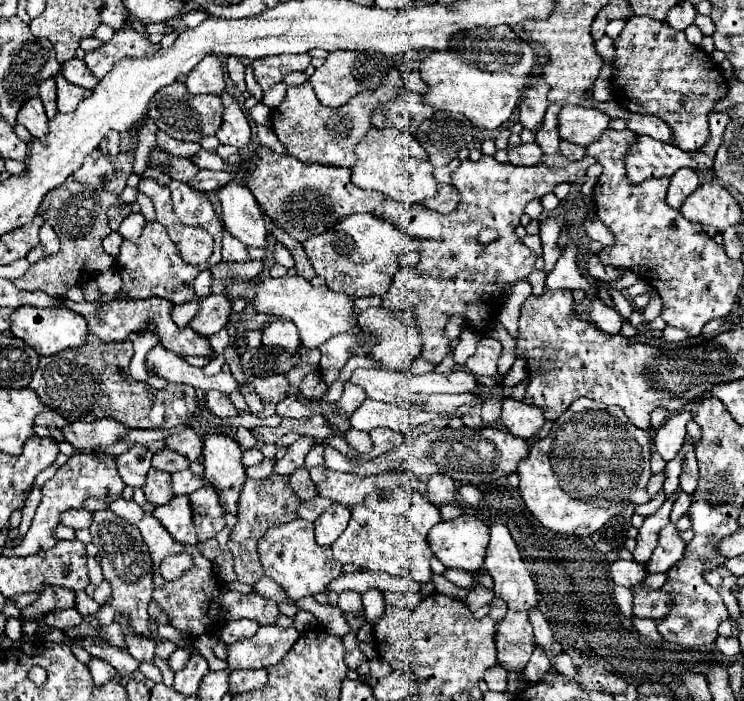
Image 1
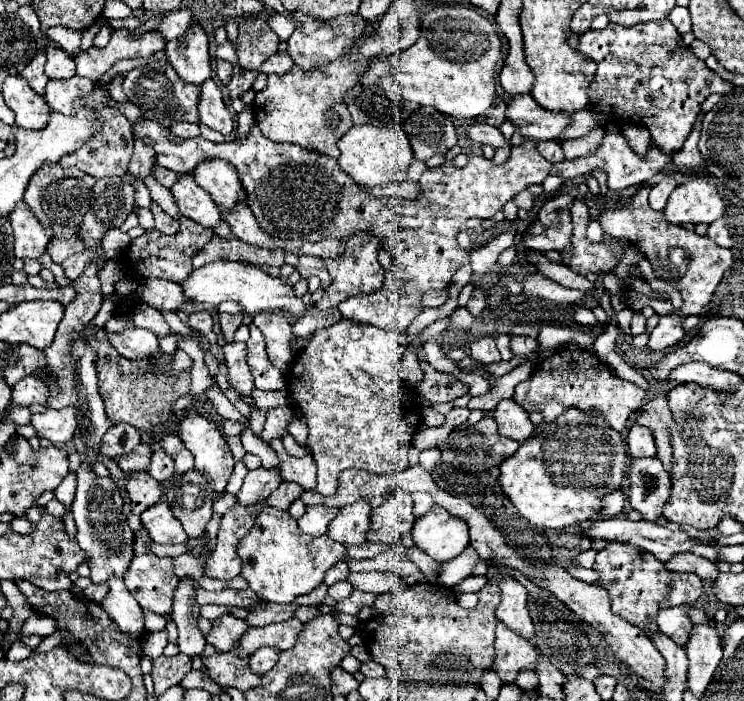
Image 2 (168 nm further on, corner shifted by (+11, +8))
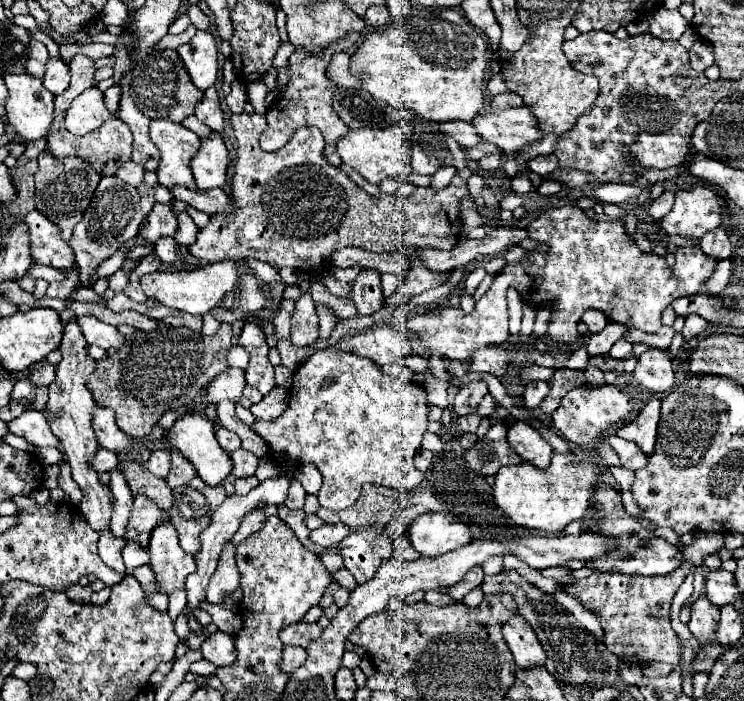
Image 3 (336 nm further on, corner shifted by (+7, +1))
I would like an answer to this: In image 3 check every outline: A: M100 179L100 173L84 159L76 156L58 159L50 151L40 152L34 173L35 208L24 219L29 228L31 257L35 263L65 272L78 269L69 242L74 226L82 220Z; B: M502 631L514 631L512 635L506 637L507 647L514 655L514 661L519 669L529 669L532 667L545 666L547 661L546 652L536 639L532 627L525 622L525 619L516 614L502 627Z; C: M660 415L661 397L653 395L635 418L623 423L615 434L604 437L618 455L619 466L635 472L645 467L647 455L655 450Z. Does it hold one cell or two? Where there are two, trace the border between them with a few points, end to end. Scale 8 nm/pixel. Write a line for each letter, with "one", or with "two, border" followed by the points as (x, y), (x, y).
A: two, border (34, 208), (46, 215), (61, 230), (61, 236), (68, 242)
B: one
C: two, border (615, 433), (617, 436), (631, 440), (646, 456)

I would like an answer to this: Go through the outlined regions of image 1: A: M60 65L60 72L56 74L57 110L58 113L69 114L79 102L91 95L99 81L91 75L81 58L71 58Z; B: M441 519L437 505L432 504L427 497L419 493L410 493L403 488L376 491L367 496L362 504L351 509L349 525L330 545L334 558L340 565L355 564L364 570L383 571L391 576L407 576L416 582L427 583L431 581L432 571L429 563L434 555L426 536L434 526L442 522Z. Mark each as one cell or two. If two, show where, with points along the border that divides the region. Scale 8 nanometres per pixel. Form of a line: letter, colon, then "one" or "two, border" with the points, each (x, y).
A: two, border (58, 73), (70, 83), (91, 90)
B: two, border (410, 493), (407, 522), (425, 537)

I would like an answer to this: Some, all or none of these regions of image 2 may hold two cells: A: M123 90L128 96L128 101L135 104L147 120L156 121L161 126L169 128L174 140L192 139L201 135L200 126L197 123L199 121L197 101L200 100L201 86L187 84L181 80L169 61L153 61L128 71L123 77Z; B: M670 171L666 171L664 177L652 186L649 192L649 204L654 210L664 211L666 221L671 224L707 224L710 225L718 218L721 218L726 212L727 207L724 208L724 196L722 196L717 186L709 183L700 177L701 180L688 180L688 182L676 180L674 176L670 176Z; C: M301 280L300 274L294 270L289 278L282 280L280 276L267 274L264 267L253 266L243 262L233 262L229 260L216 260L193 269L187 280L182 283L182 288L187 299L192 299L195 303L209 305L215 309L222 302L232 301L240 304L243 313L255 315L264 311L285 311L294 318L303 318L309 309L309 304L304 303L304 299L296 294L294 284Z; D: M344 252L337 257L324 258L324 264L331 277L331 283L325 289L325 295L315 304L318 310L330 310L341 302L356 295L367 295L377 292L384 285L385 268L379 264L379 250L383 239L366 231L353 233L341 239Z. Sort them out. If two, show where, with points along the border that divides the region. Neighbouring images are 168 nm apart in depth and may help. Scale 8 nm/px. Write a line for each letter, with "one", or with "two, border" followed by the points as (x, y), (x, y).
A: two, border (196, 123), (175, 121), (168, 127)
B: two, border (680, 181), (667, 198), (663, 207), (664, 210)
C: one
D: one

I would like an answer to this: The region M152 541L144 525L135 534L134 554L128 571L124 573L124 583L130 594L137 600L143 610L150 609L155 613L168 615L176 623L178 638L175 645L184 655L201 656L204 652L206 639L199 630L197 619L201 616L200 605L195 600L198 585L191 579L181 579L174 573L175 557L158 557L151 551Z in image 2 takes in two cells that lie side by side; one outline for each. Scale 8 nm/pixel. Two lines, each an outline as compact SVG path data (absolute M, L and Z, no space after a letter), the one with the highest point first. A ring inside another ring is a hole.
M144 525L135 534L134 554L128 571L124 573L124 583L130 594L137 600L143 610L150 609L155 613L168 615L171 613L174 591L178 589L181 578L174 573L175 557L158 557L151 551L152 541Z
M181 579L174 591L171 619L176 623L178 638L175 645L184 655L201 656L206 639L199 630L197 619L201 616L200 605L195 600L198 585L191 579Z

